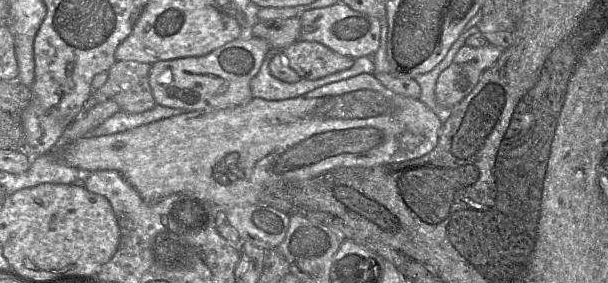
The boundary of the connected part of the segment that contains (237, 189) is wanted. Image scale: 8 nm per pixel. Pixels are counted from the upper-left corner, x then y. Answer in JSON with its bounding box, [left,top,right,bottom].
[57,73,441,209]

